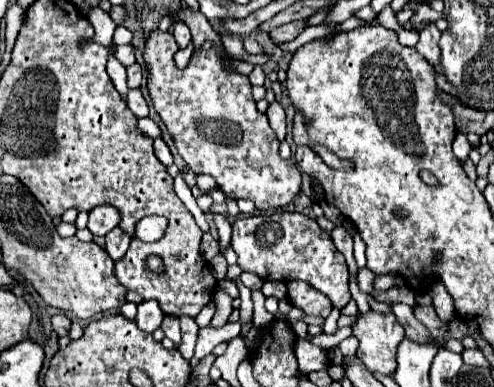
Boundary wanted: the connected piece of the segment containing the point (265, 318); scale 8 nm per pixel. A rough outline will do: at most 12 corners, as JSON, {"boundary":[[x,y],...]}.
{"boundary":[[253,290],[253,325],[270,325],[274,316],[265,309],[261,290]]}

